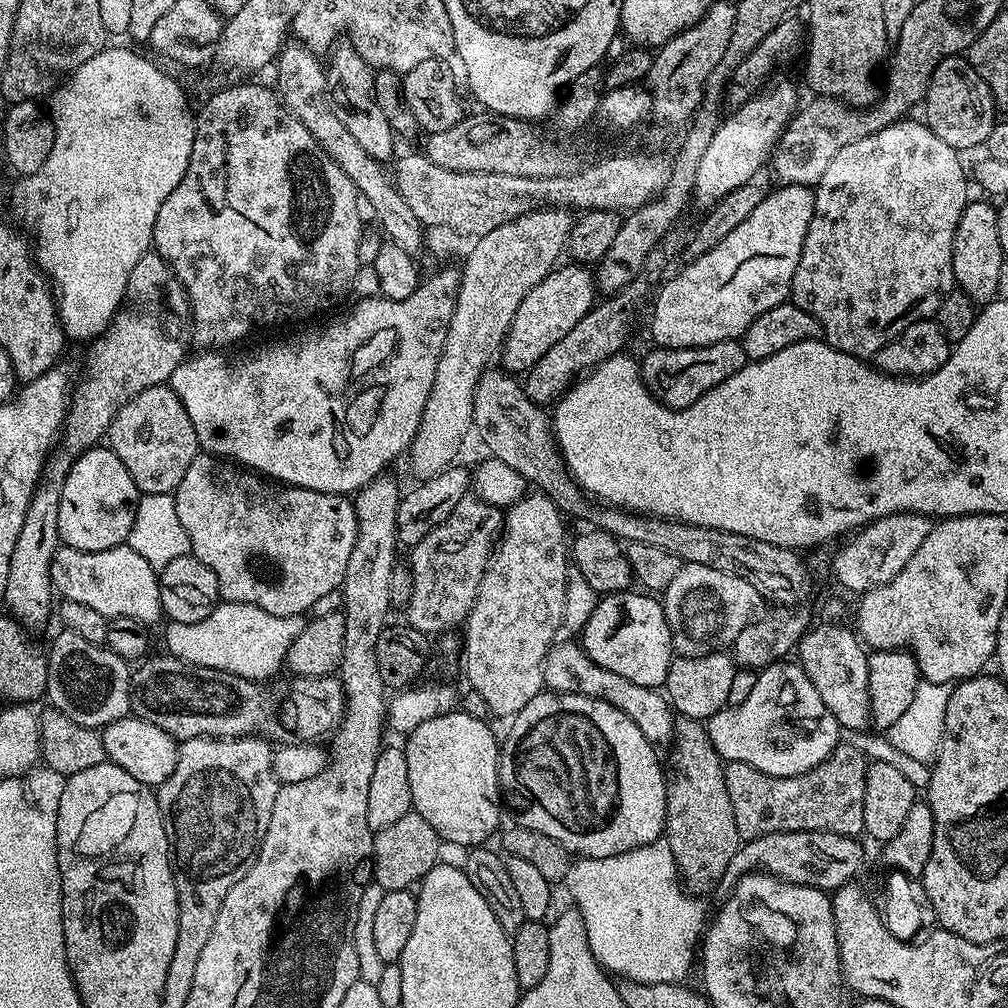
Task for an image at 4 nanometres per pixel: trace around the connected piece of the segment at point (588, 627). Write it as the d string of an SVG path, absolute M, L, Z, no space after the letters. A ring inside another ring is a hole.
M640 590L614 592L597 599L594 614L584 623L582 643L586 654L606 670L630 678L638 686L659 689L674 659L672 631L663 603Z

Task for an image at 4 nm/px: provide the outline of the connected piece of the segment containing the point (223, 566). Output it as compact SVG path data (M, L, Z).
M205 451L190 462L174 495L178 519L190 538L191 555L214 570L225 601L253 604L275 616L304 616L307 608L343 585L346 562L350 562L350 550L354 550L354 538L358 538L356 505L347 495L293 488Z

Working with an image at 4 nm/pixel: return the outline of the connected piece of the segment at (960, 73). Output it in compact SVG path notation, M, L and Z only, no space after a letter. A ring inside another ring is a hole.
M963 55L943 60L928 79L928 89L922 101L923 119L928 129L946 146L957 150L979 149L986 142L990 130L998 122L998 109L986 82L978 78L974 66Z

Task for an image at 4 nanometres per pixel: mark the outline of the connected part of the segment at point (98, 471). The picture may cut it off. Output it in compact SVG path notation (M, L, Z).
M108 446L88 448L70 466L62 486L62 498L58 502L58 530L61 541L67 547L77 548L83 552L97 552L119 548L125 543L134 526L136 504L142 493L136 489L134 478L130 478L130 470L118 458L118 454Z

